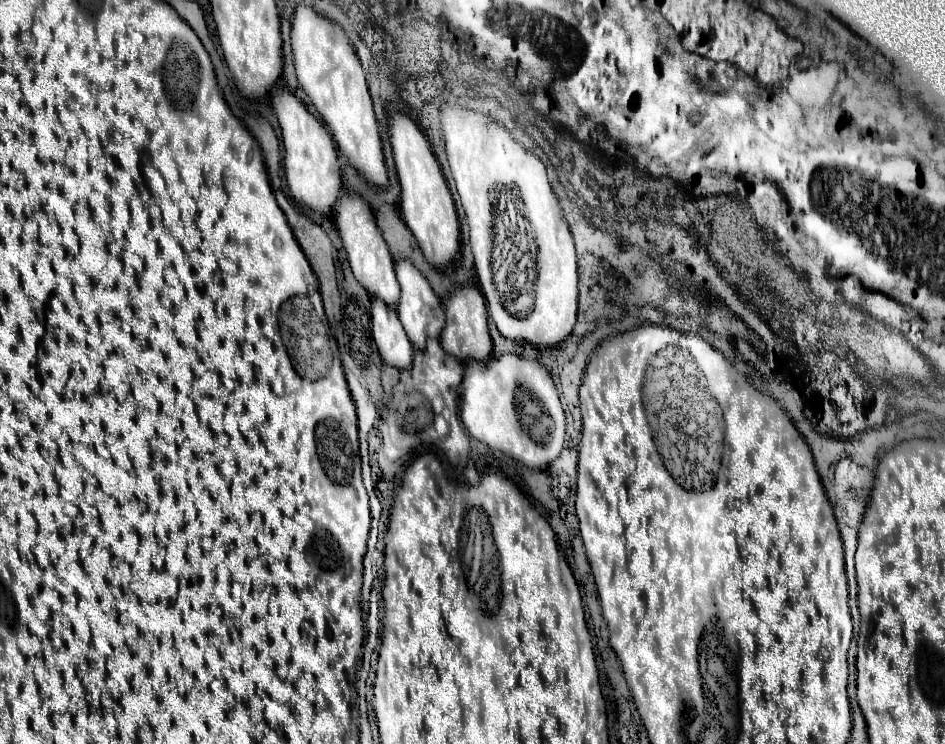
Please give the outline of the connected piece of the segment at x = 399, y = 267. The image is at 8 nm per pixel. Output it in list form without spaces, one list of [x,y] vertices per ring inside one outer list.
[[[399,259],[395,263],[395,273],[397,273],[397,283],[401,289],[401,301],[399,301],[399,321],[413,345],[413,349],[425,349],[425,341],[437,339],[443,331],[445,325],[445,309],[441,305],[441,301],[437,299],[437,295],[433,293],[431,285],[427,283],[427,279],[419,273],[419,269],[415,269],[415,265],[411,265],[411,261],[407,259]]]

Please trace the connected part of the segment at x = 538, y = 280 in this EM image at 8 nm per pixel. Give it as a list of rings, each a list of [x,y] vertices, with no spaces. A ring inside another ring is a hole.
[[[443,105],[443,115],[441,115],[441,125],[443,125],[443,133],[445,133],[445,143],[447,143],[447,159],[449,159],[449,165],[451,165],[451,173],[453,173],[453,179],[455,179],[455,185],[457,185],[457,193],[459,193],[459,197],[461,197],[461,203],[463,203],[463,209],[465,209],[465,215],[467,215],[467,223],[469,223],[469,231],[471,231],[471,249],[473,249],[473,255],[475,255],[475,269],[477,269],[477,275],[479,275],[479,283],[481,283],[481,291],[483,291],[483,297],[485,297],[485,301],[487,301],[487,309],[489,309],[489,313],[491,313],[491,317],[493,317],[493,321],[495,321],[495,325],[497,325],[497,329],[499,329],[499,333],[503,335],[503,337],[507,337],[507,339],[511,339],[511,341],[515,341],[515,343],[527,343],[527,345],[533,345],[535,349],[539,349],[539,351],[543,351],[543,349],[549,349],[549,347],[561,347],[563,345],[563,341],[573,333],[573,327],[575,327],[575,319],[577,319],[577,297],[579,297],[579,289],[577,289],[577,257],[575,257],[575,245],[573,245],[573,239],[571,239],[571,231],[569,231],[569,227],[567,227],[567,221],[563,219],[563,215],[561,215],[561,209],[559,209],[559,201],[557,201],[557,197],[555,197],[555,193],[551,191],[551,185],[549,185],[549,179],[547,179],[547,173],[545,173],[545,165],[533,155],[533,153],[529,153],[529,151],[525,151],[511,135],[509,135],[509,131],[505,129],[505,127],[501,127],[497,121],[493,121],[493,119],[489,119],[489,117],[485,117],[485,115],[481,115],[481,113],[471,113],[469,109],[465,109],[465,107],[459,107],[459,105]],[[501,191],[517,191],[517,197],[523,201],[523,205],[521,205],[521,215],[529,221],[529,225],[531,225],[531,237],[533,237],[533,241],[535,241],[535,247],[537,247],[537,255],[535,255],[535,271],[537,271],[537,277],[535,277],[535,287],[533,287],[533,309],[531,309],[531,313],[527,313],[525,317],[513,317],[507,309],[505,309],[505,305],[503,305],[503,301],[501,301],[501,297],[499,297],[499,293],[497,293],[497,289],[495,289],[495,285],[493,285],[493,273],[491,273],[491,247],[493,247],[493,201],[495,199],[499,199],[499,195],[501,195]]]

